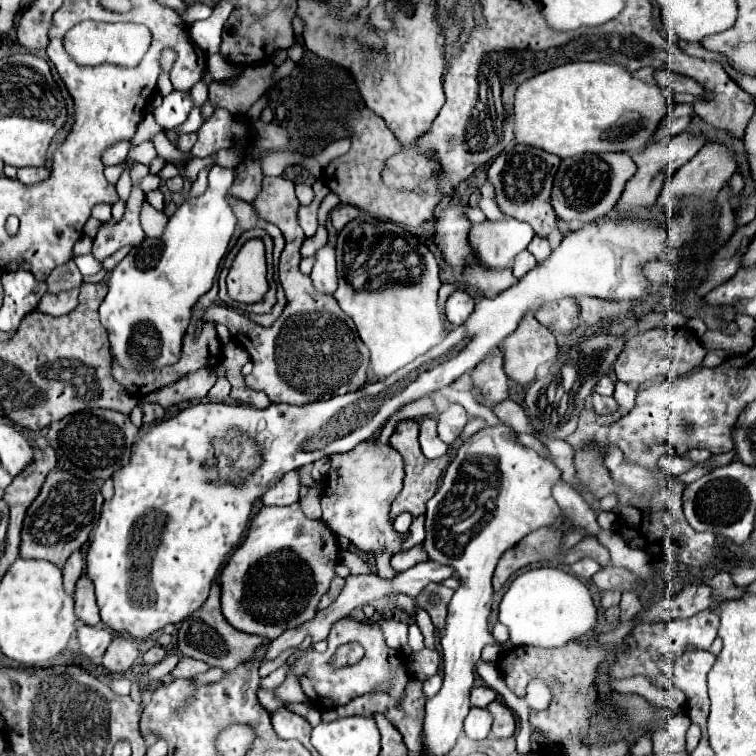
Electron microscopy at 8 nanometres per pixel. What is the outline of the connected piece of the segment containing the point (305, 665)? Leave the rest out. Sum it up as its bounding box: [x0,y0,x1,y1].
[295,616,409,708]

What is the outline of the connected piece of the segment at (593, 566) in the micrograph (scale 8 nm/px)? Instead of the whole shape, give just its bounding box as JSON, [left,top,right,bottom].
[571,556,601,578]

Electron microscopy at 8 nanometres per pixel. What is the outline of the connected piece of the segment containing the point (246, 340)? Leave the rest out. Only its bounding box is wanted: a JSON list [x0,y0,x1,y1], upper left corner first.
[205,178,369,404]

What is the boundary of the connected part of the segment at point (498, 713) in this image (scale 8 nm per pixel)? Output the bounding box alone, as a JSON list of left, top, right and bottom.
[487,700,515,738]

